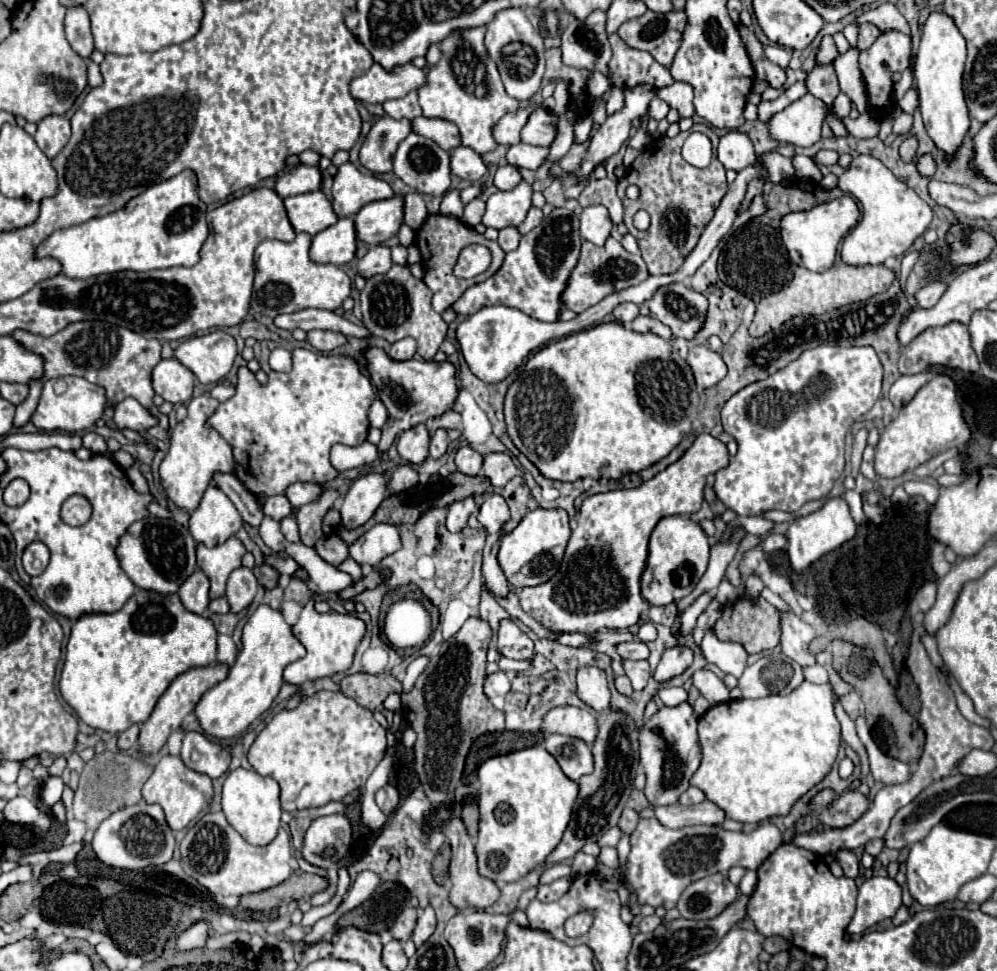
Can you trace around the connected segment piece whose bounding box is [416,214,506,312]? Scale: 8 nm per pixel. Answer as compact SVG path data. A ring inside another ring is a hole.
M432 214L432 216L426 218L424 226L416 232L416 246L420 248L422 258L424 258L424 266L426 266L424 282L434 292L432 306L434 306L436 312L444 312L446 308L450 308L464 294L464 290L468 290L472 284L482 282L482 274L476 276L476 278L470 278L470 280L462 280L462 278L456 278L454 275L454 266L461 250L470 244L482 244L482 246L486 246L492 252L492 264L490 264L490 268L484 274L494 274L500 268L500 264L502 264L502 260L506 256L504 250L496 242L486 240L484 236L480 236L474 228L468 228L464 222L456 220L454 216Z

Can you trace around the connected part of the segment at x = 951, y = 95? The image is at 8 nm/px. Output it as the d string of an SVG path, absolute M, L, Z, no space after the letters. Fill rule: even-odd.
M934 10L924 24L922 38L916 50L914 80L926 132L936 142L936 146L942 148L946 154L954 154L954 150L960 146L964 134L970 128L970 116L962 92L964 62L966 62L966 42L958 32L958 26L950 16Z

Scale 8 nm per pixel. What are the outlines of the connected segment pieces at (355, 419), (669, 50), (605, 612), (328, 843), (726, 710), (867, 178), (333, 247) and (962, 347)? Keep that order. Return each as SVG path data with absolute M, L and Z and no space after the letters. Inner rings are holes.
M296 348L292 352L292 362L294 366L290 372L270 372L266 384L260 384L254 372L250 372L246 366L240 366L236 394L222 402L210 420L206 420L206 426L214 428L230 444L234 456L234 474L260 506L266 496L284 494L294 482L324 484L334 480L338 470L330 464L330 446L336 442L358 446L368 436L368 410L376 396L372 382L360 372L360 366L354 358L324 356L320 352Z
M646 10L642 16L622 24L618 28L618 34L628 46L636 50L646 50L660 64L670 66L680 46L684 24L686 14L680 10L670 10L664 14Z
M700 434L680 460L658 472L648 482L630 490L612 490L588 496L582 502L578 526L566 546L558 572L540 586L522 588L520 606L552 632L598 632L600 628L624 630L650 608L642 600L640 580L648 560L648 540L660 518L692 514L704 500L706 478L728 464L726 446L710 434Z
M344 814L320 816L310 824L304 836L302 856L310 864L326 870L346 856L350 840L352 840L352 826Z
M804 680L790 694L774 694L754 700L728 700L712 706L700 716L698 736L702 762L690 784L700 788L710 802L720 806L728 818L748 824L760 824L774 816L788 816L792 806L832 770L840 748L840 722L834 714L832 684L812 684Z
M856 156L846 172L838 178L838 188L862 202L862 218L848 232L840 250L844 264L874 266L882 264L890 256L904 256L912 248L914 240L920 238L932 222L930 206L872 156Z
M340 218L336 224L312 236L310 260L316 264L346 264L356 252L356 232L352 218Z
M946 324L942 328L928 328L926 332L918 334L908 346L902 348L898 368L900 374L916 374L926 370L928 366L948 366L948 368L958 368L964 372L978 372L978 358L974 356L974 350L970 346L970 334L964 324Z

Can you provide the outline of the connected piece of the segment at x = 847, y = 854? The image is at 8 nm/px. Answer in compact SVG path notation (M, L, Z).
M838 850L836 860L840 862L840 866L844 868L844 876L848 878L856 878L860 872L860 860L856 858L856 854L852 850Z

